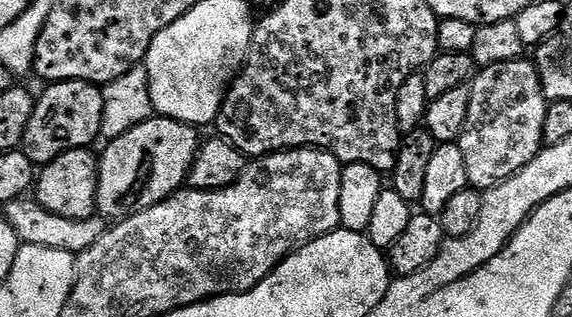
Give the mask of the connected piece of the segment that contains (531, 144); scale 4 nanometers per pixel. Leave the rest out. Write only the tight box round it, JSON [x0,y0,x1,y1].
[457,57,548,192]

